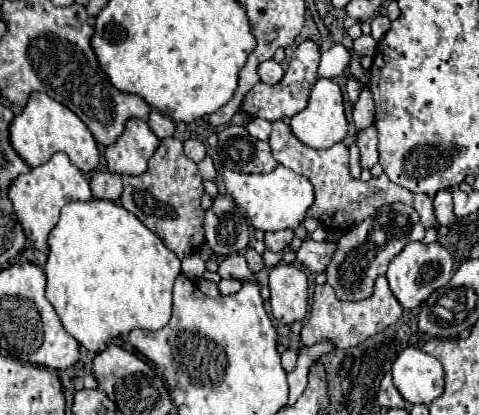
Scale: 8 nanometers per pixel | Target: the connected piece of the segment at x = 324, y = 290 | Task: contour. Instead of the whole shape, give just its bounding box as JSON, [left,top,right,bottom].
[300,275,402,349]

